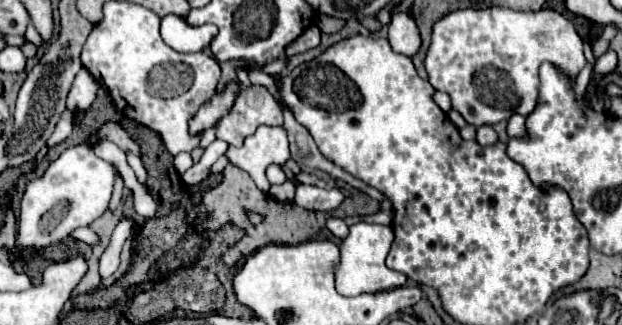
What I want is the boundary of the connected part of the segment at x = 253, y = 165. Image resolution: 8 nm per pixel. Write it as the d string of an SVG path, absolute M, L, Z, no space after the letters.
M262 125L254 135L244 139L242 147L228 147L226 159L246 171L260 191L268 193L268 179L264 173L266 167L272 163L284 165L290 159L286 129Z

